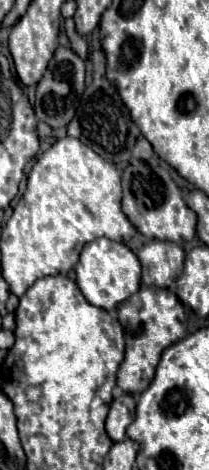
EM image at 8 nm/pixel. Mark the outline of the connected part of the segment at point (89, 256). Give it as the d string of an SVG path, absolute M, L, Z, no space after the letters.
M99 238L83 248L81 258L75 266L75 272L77 272L77 286L83 292L83 296L87 298L87 302L107 310L109 314L113 314L117 310L117 306L123 300L127 300L129 296L133 296L133 292L137 292L137 288L141 286L141 282L139 282L141 264L139 264L137 256L127 246L111 242L107 238Z

